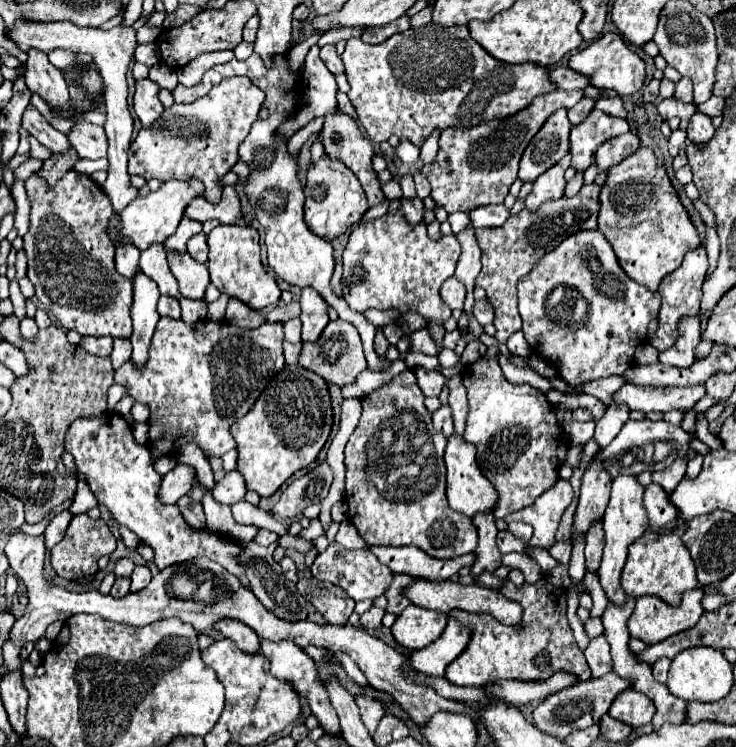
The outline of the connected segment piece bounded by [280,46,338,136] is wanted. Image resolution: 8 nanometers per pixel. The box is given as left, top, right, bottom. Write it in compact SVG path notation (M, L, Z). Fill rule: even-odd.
M312 46L302 72L302 86L308 96L308 104L296 114L296 120L288 120L284 128L280 128L280 134L292 136L302 126L306 126L314 116L326 116L338 108L338 84L336 78L330 74L326 64L322 64L318 56L318 46Z

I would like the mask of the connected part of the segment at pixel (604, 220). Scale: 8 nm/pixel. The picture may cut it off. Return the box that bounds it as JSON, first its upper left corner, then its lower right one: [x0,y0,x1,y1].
[598,146,700,290]

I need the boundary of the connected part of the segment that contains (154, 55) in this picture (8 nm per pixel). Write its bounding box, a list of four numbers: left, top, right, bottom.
[134,44,160,66]

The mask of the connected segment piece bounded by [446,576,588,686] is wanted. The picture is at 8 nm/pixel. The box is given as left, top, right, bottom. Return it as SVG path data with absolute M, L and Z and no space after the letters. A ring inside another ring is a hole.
M542 576L542 580L528 584L524 582L520 588L516 588L512 582L504 582L502 588L498 588L500 594L504 594L508 600L518 602L522 606L522 620L520 620L520 628L518 626L504 626L500 624L494 616L490 614L470 614L464 610L452 610L450 616L456 618L462 626L468 626L470 630L470 642L464 648L464 652L446 668L446 678L452 684L458 686L482 686L486 682L496 682L496 680L540 680L540 678L548 678L552 672L556 670L566 670L572 674L582 674L588 664L584 660L584 652L578 648L572 630L568 626L568 618L566 618L566 590L562 588L554 588L552 582Z

